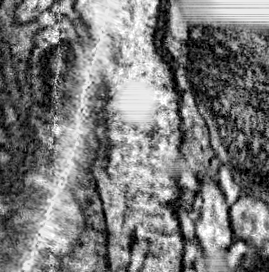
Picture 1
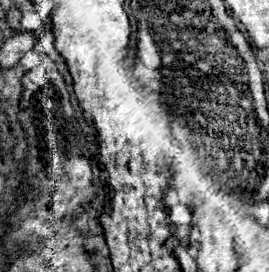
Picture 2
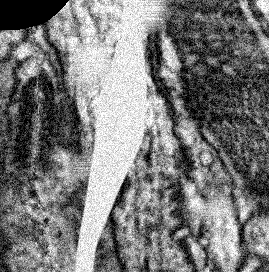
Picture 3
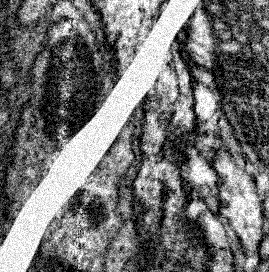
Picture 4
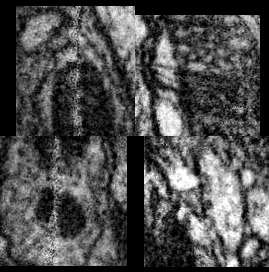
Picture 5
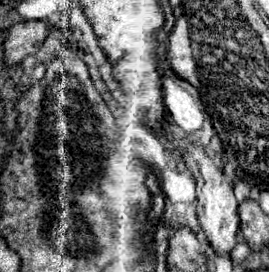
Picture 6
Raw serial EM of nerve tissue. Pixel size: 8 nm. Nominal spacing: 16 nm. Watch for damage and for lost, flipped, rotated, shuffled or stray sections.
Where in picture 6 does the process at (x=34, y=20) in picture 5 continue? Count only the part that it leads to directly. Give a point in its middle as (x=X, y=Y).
(x=25, y=39)

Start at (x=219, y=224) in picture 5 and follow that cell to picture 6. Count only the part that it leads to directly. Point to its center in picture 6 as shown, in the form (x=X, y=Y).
(x=218, y=213)

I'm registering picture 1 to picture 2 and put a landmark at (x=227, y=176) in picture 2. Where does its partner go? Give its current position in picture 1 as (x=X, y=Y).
(x=244, y=156)

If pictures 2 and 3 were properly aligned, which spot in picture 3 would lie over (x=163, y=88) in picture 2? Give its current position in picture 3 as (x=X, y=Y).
(x=186, y=93)

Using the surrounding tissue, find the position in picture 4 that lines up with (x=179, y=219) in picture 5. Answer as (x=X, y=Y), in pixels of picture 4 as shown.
(x=192, y=215)

